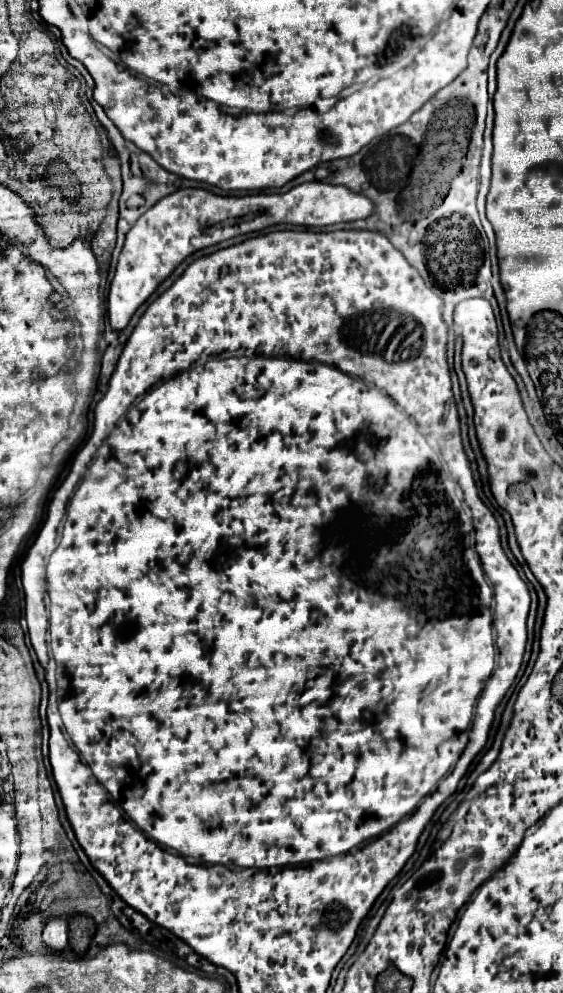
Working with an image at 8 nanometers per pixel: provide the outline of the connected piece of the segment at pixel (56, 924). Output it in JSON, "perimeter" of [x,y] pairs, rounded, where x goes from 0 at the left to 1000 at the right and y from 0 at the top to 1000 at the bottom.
{"perimeter":[[[96,924],[75,939],[78,953],[92,959],[110,959],[121,953],[121,931],[114,924]]]}

